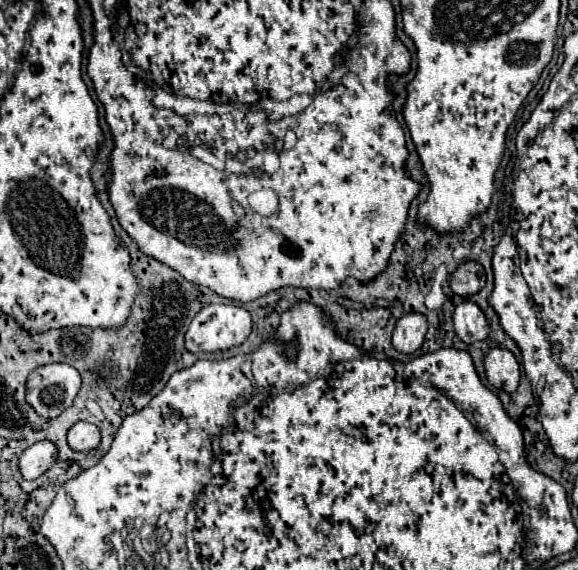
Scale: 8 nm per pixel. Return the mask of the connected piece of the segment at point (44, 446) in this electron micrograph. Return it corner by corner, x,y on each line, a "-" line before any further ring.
39,441
23,451
19,457
19,471
27,481
37,479
57,461
57,447
51,441

